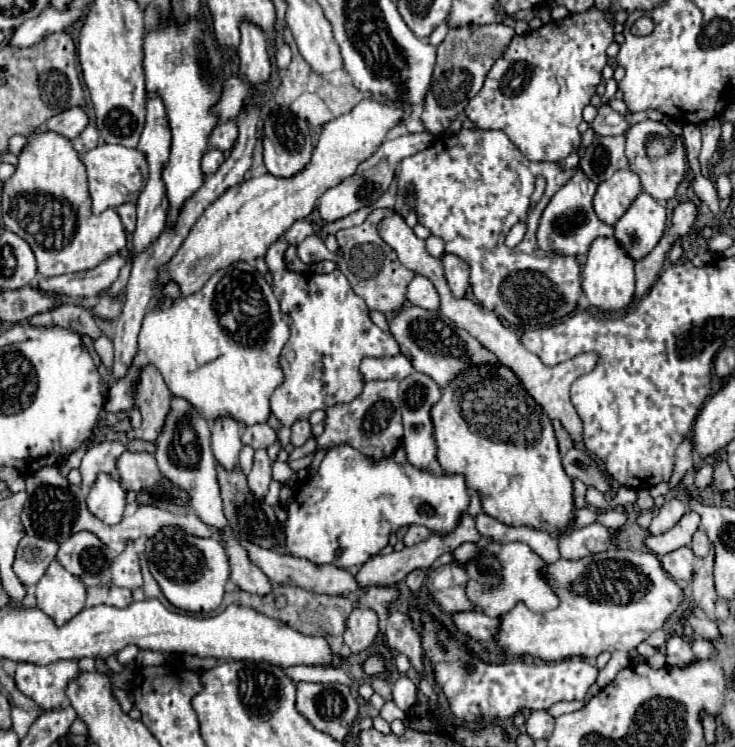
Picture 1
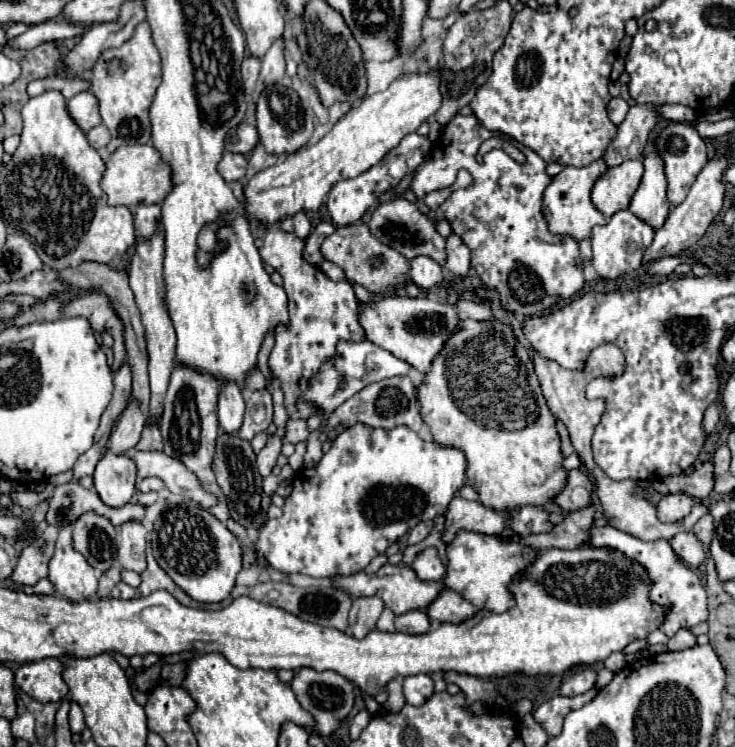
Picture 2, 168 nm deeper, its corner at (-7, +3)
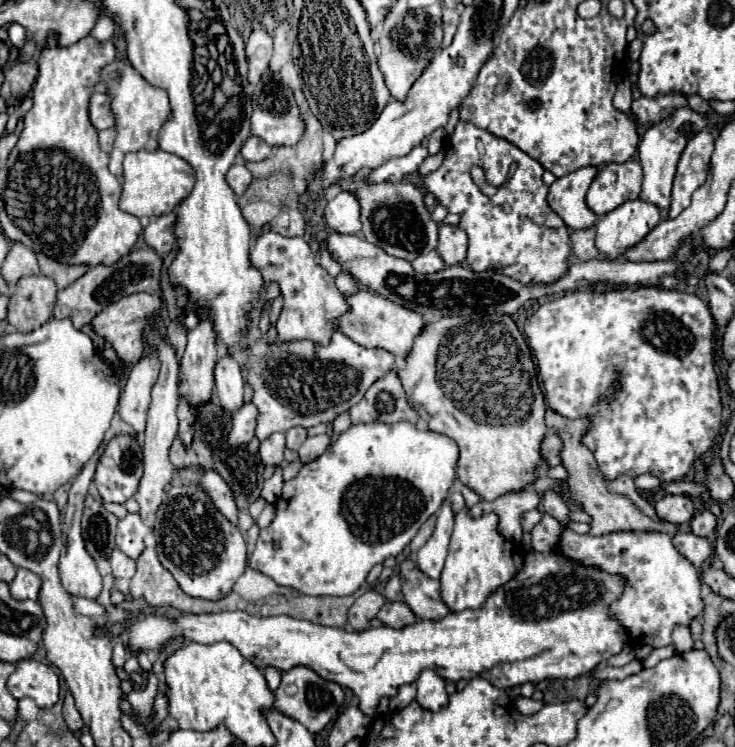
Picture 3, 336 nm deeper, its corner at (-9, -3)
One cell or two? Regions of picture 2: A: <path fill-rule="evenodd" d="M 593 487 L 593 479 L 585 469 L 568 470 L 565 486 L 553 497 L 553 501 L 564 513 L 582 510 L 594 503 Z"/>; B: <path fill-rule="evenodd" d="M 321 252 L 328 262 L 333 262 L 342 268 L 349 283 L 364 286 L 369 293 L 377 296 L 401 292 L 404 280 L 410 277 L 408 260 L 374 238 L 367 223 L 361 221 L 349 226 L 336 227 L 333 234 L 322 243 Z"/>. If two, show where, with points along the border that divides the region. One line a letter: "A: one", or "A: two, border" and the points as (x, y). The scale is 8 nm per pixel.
A: one
B: one

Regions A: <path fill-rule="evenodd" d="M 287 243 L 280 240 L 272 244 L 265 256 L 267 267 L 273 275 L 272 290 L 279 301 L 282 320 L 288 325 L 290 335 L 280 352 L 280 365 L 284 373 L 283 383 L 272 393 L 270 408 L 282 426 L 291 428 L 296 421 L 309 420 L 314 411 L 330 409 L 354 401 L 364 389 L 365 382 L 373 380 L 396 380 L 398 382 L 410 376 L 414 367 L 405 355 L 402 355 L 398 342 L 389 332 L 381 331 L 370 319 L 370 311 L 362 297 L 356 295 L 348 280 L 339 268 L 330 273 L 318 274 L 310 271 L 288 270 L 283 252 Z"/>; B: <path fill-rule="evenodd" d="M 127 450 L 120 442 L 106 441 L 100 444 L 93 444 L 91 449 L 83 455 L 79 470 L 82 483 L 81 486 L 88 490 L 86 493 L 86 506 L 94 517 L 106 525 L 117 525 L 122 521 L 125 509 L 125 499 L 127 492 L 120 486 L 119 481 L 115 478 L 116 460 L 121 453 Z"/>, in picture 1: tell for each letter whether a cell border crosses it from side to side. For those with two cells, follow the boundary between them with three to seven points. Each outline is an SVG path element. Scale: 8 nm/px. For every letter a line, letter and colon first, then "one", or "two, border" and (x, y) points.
A: two, border (400, 353), (398, 352), (388, 357), (365, 357), (359, 367), (364, 382)
B: two, border (113, 475), (101, 472), (87, 489)

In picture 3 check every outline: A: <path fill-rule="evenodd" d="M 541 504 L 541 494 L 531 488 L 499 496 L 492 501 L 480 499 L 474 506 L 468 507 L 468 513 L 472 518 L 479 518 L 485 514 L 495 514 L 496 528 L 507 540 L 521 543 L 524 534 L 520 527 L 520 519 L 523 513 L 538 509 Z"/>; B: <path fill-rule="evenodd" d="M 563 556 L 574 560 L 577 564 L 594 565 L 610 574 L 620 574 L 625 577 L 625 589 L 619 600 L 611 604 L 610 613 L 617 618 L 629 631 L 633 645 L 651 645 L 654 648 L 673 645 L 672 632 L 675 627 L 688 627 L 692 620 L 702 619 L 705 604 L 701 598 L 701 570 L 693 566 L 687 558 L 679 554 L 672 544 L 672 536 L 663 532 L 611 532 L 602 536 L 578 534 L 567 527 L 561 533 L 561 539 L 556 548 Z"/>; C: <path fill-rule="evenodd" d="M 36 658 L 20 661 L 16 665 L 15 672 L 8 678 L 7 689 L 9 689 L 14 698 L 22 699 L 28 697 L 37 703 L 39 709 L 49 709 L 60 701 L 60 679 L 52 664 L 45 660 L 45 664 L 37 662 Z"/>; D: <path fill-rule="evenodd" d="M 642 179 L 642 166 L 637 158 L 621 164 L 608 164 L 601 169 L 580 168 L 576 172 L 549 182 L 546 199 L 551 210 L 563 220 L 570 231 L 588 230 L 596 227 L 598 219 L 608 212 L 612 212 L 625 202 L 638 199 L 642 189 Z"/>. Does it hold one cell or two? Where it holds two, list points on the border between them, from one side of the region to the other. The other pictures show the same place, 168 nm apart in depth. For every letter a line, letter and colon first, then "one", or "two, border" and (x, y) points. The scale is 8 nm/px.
A: one
B: one
C: one
D: two, border (598, 169), (585, 196), (586, 205), (598, 218)

